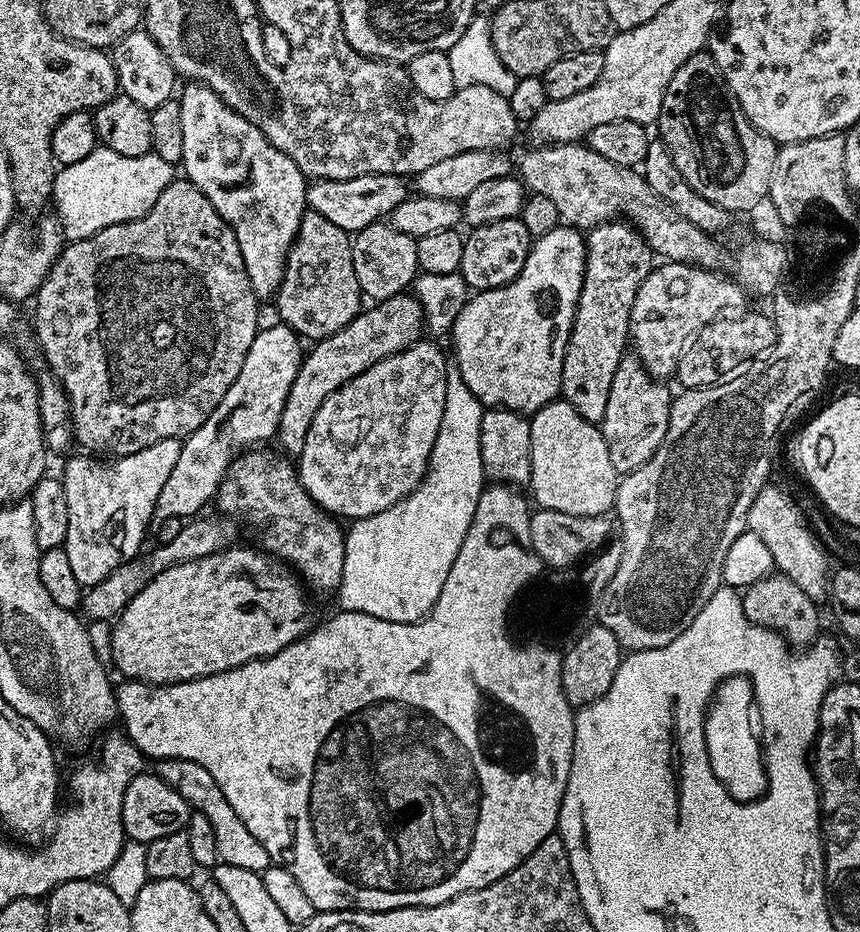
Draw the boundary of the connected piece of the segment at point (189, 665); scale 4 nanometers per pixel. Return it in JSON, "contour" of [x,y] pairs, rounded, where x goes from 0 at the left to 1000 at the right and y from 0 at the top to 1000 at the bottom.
{"contour":[[[279,587],[262,588],[258,592],[250,592],[240,599],[230,599],[226,603],[212,603],[207,607],[198,607],[198,612],[188,612],[177,620],[165,634],[156,637],[156,642],[141,655],[140,660],[135,662],[129,671],[129,674],[131,673],[130,708],[135,711],[136,719],[144,724],[144,727],[164,730],[167,734],[210,734],[213,730],[229,730],[236,725],[276,717],[292,708],[302,708],[306,704],[323,702],[323,697],[337,693],[359,677],[358,644],[353,641],[355,632],[351,630],[349,619],[329,601],[313,597],[297,587],[294,587],[295,589]]]}

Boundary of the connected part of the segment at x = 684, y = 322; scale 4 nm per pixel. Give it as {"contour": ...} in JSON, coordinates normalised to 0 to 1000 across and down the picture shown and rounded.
{"contour":[[[772,281],[769,284],[769,288],[767,284],[759,286],[751,303],[742,307],[742,320],[737,320],[737,328],[733,333],[730,358],[737,381],[747,388],[749,396],[757,403],[777,406],[786,398],[791,387],[791,377],[795,374],[798,366],[808,361],[810,356],[815,356],[826,344],[836,343],[852,333],[864,332],[867,313],[855,300],[833,290],[812,288],[799,281]]]}

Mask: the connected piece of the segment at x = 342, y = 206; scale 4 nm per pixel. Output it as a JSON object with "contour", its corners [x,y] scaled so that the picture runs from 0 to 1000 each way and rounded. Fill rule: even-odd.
{"contour":[[[426,187],[406,193],[363,193],[358,198],[358,223],[388,238],[400,249],[413,251],[426,242],[455,233],[458,221],[476,214],[477,197],[458,187]],[[476,202],[476,206],[474,206]]]}

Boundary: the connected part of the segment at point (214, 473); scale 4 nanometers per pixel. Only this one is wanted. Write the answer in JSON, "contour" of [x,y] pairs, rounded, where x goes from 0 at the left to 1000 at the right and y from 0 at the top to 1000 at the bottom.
{"contour":[[[320,345],[313,350],[303,351],[299,356],[295,367],[291,367],[291,376],[286,376],[286,388],[281,388],[281,397],[277,397],[277,406],[267,410],[267,418],[258,423],[258,431],[253,431],[251,439],[230,457],[230,461],[222,464],[220,468],[213,469],[207,487],[207,497],[202,504],[198,504],[198,513],[188,521],[184,530],[184,539],[179,543],[178,559],[185,560],[193,556],[227,555],[236,550],[242,541],[242,535],[250,533],[256,526],[256,519],[263,514],[265,502],[276,489],[290,484],[294,479],[302,479],[306,472],[312,472],[322,467],[326,461],[326,450],[328,448],[328,436],[333,436],[333,427],[337,423],[337,414],[342,414],[342,406],[347,406],[347,397],[351,385],[351,373],[349,378],[350,362],[345,361],[341,352],[336,352],[329,345]]]}

